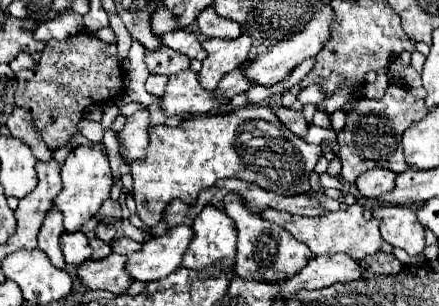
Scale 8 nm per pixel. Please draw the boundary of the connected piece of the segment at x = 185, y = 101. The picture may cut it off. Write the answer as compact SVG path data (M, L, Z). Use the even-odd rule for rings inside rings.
M185 70L183 74L173 74L167 80L165 94L159 100L161 110L167 116L181 116L181 114L207 114L215 106L223 106L229 100L217 98L215 92L203 90L199 86L197 74Z

